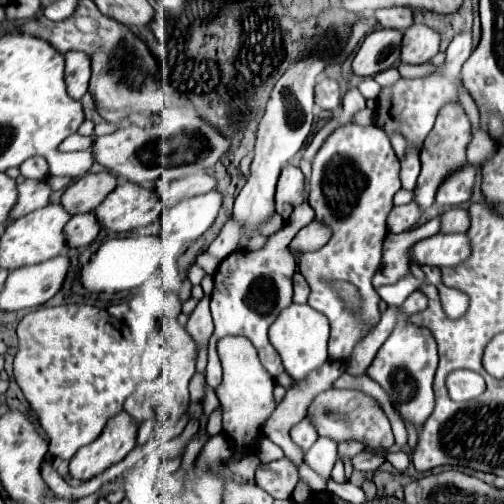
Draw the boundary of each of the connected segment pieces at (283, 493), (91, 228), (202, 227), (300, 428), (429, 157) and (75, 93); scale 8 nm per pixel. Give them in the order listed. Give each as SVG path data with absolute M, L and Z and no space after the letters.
M280 458L270 464L260 464L256 470L256 484L278 500L290 498L298 480L298 470L288 458Z
M78 214L72 216L70 222L64 228L64 240L68 248L82 248L92 244L92 240L98 236L100 226L96 226L96 220L92 214Z
M212 190L202 196L194 196L180 202L170 210L170 216L176 218L176 226L178 232L182 230L182 236L186 236L188 240L196 240L212 226L220 206L222 206L222 194Z
M306 416L306 418L300 420L296 426L292 426L290 438L292 438L298 446L302 446L302 450L308 450L308 448L318 440L318 432L316 432L312 420Z
M460 104L444 106L444 110L440 110L438 120L436 120L432 132L428 134L428 138L424 140L424 146L420 150L422 172L420 172L416 190L414 190L414 194L416 194L414 200L422 208L428 208L428 206L434 204L434 196L436 196L436 190L438 190L440 182L444 182L450 174L454 174L456 170L460 170L468 164L466 148L468 148L470 140L472 140L472 128L470 128L470 122L468 122L468 116L466 116L464 108Z
M70 50L64 54L66 60L66 86L68 94L76 100L80 100L88 92L88 80L90 80L90 58L84 52Z

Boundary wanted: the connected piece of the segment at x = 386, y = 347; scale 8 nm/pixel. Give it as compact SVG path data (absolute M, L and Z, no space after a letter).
M398 322L390 338L382 344L378 354L374 356L366 374L384 388L384 392L390 398L390 404L394 406L396 414L404 422L410 422L416 428L422 428L426 418L434 410L432 382L434 382L436 366L438 366L438 352L436 352L436 342L432 334L426 328L420 328L408 322Z

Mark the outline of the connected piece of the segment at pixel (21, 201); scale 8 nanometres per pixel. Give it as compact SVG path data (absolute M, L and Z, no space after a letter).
M24 180L22 184L18 184L18 202L10 210L8 220L16 220L32 210L48 206L50 194L52 194L52 188L46 180Z

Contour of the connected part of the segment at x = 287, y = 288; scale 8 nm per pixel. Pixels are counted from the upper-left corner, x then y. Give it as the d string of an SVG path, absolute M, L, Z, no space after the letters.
M308 202L298 204L290 218L286 220L288 224L278 230L276 234L268 236L266 244L260 250L248 252L248 250L238 250L224 258L214 274L214 290L212 290L212 300L210 300L210 310L214 318L214 334L210 336L210 348L208 348L208 368L206 368L206 382L216 388L220 384L220 358L216 352L216 344L224 336L244 336L248 338L254 348L258 350L262 366L276 378L278 374L284 372L282 360L274 346L268 340L268 328L276 320L276 316L292 304L292 276L296 272L296 260L288 250L290 240L294 234L310 224L314 220L314 210L310 208Z

